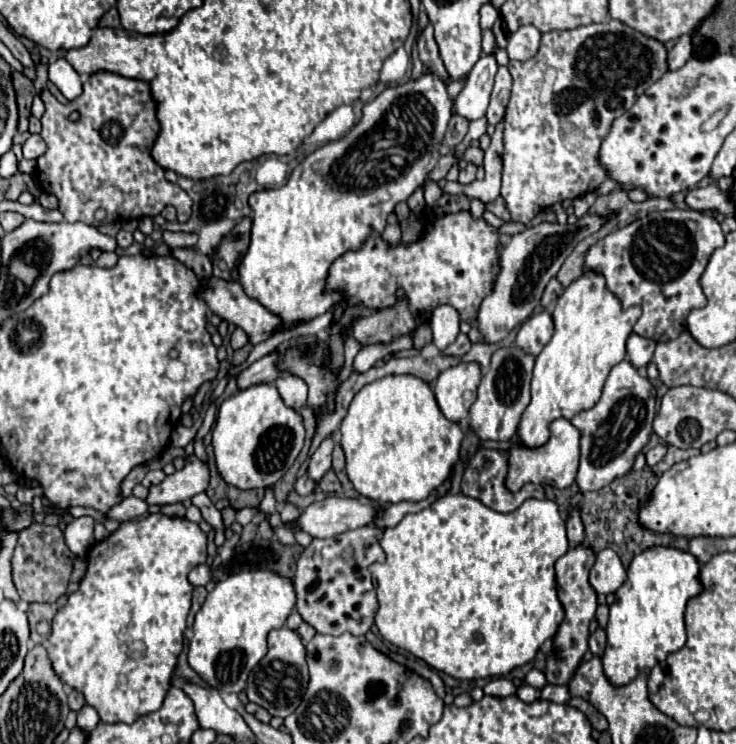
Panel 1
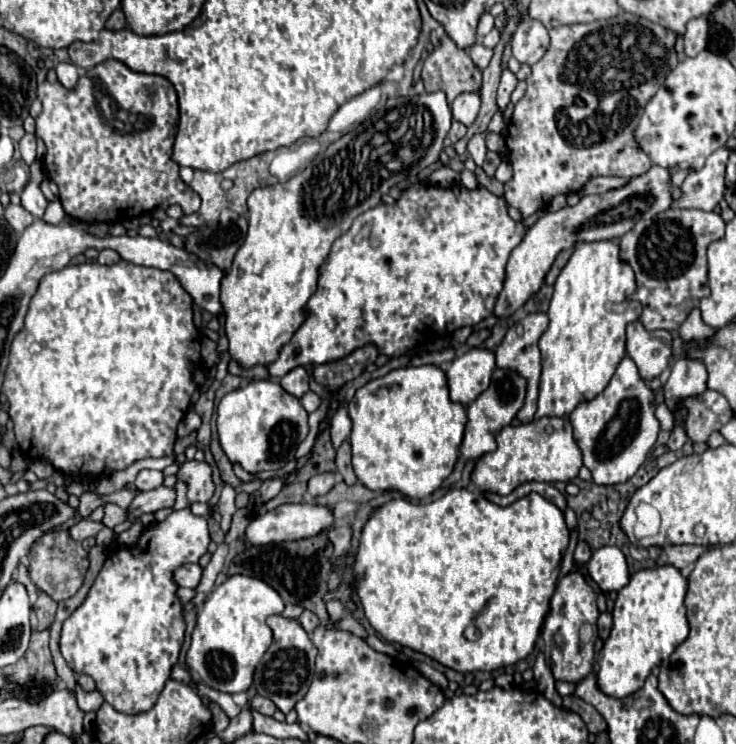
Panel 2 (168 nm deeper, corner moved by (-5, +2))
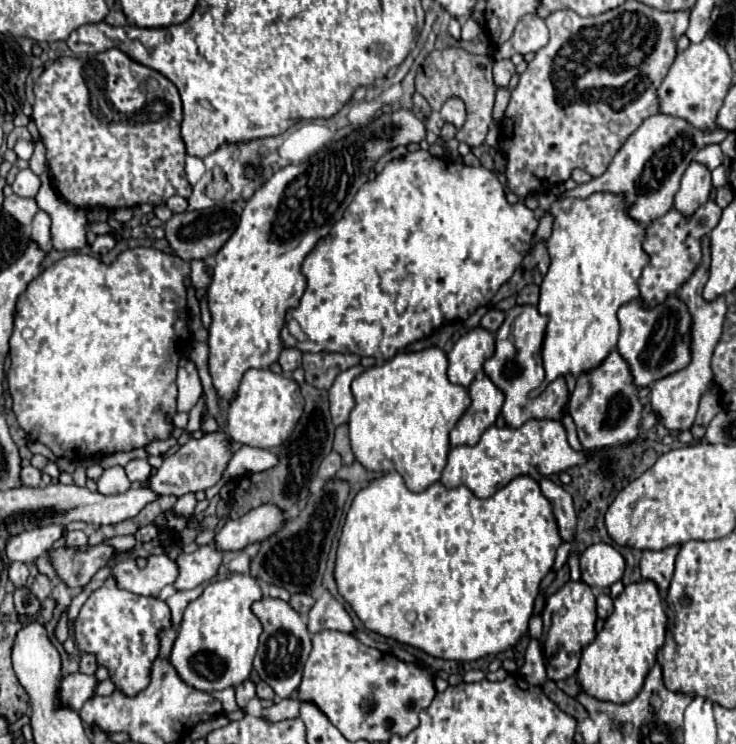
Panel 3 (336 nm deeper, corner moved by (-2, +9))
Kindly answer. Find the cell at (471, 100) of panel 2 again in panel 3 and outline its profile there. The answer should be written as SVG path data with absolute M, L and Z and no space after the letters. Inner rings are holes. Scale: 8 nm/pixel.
M459 97L447 99L447 103L441 109L441 119L453 123L459 129L465 123L465 103Z

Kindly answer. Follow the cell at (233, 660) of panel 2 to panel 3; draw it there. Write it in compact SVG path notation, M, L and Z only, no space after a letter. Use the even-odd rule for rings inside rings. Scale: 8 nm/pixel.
M235 573L227 579L209 583L201 597L187 605L169 657L171 665L187 685L211 693L235 687L249 677L259 635L263 631L261 621L251 611L251 605L259 599L263 599L263 591L257 579L247 573Z

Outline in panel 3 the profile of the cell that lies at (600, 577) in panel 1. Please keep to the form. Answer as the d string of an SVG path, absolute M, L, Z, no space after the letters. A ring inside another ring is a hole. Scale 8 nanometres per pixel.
M595 543L581 553L581 579L591 587L611 587L623 577L625 559L609 543Z

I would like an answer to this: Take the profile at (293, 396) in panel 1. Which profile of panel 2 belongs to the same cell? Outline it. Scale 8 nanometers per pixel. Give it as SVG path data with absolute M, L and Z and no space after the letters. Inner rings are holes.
M298 366L298 368L290 370L286 376L282 376L280 384L288 394L300 398L304 392L308 392L308 380L310 380L310 376L308 376L306 368Z

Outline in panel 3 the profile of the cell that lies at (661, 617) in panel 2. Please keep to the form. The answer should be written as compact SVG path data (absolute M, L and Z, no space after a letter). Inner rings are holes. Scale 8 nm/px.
M655 581L629 583L615 599L615 609L607 617L601 633L583 649L577 669L581 689L587 695L613 703L629 703L643 685L647 671L655 665L657 651L665 643L669 617L663 607L663 597Z

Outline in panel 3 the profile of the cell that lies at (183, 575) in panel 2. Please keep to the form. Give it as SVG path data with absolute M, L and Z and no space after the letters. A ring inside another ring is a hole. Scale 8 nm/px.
M151 555L145 569L137 569L135 559L121 559L115 563L111 575L115 575L119 587L137 595L159 595L165 585L175 583L179 575L177 563L167 555Z

